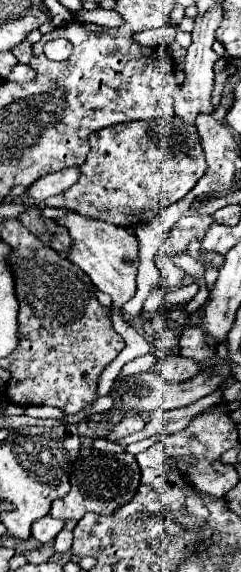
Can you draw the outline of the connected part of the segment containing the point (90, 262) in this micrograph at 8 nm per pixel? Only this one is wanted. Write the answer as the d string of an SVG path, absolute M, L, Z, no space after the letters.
M68 213L58 219L70 233L74 245L68 253L68 259L78 265L96 285L98 291L112 297L114 307L120 307L134 297L136 293L136 271L138 271L138 241L134 235L128 235L124 227L116 227L106 221L78 217L76 213Z

